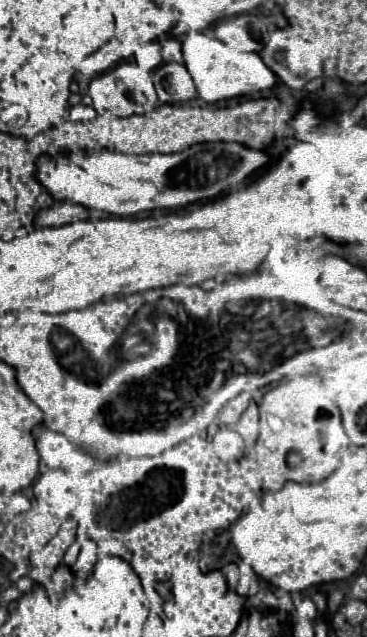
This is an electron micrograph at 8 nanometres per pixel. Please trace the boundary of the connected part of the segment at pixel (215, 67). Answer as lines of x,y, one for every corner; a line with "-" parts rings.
192,32
182,40
184,66
194,78
197,97
207,105
216,105
243,95
253,95
264,90
271,90
276,85
276,76
262,64
260,54
256,52
238,52
222,44
218,38
204,32

